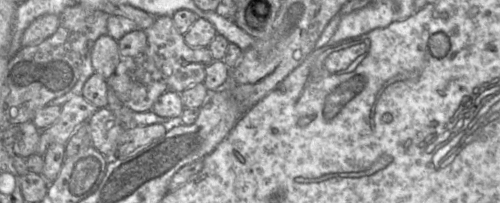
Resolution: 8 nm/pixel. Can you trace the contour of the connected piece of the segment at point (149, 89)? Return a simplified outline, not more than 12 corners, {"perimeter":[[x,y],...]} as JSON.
{"perimeter":[[145,54],[121,56],[106,80],[134,112],[150,111],[169,89]]}

